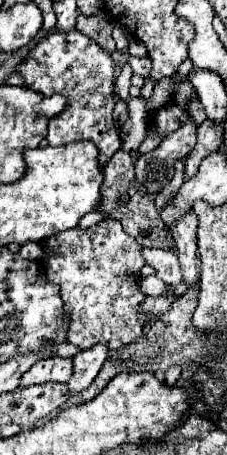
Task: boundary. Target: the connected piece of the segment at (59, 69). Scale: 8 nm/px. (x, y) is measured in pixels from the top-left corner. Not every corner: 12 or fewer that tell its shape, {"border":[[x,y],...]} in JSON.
{"border":[[79,31],[53,33],[19,67],[69,99],[49,145],[121,149],[113,59]]}

